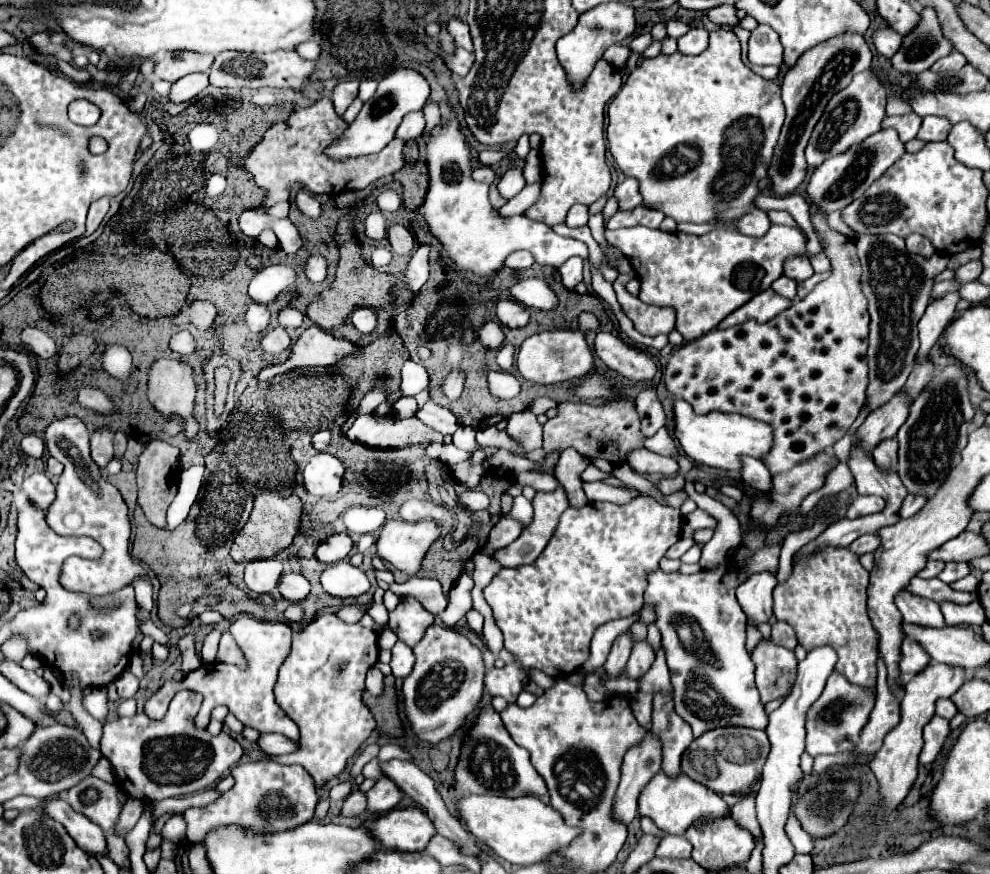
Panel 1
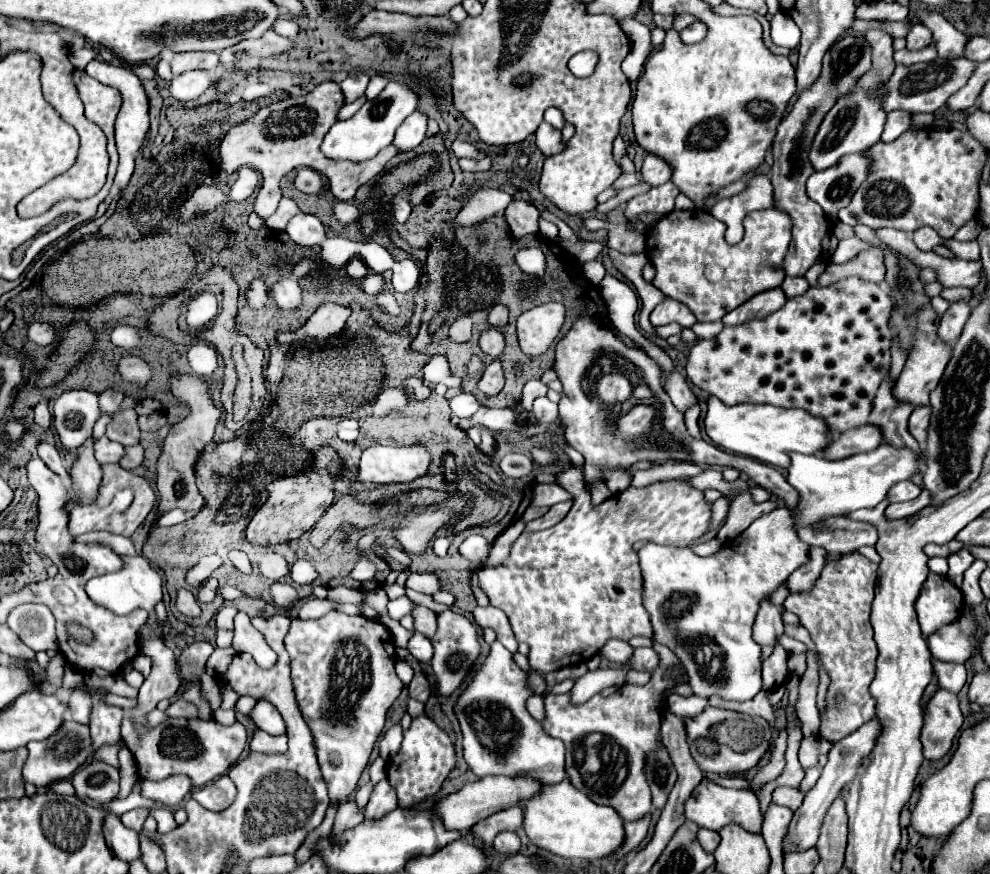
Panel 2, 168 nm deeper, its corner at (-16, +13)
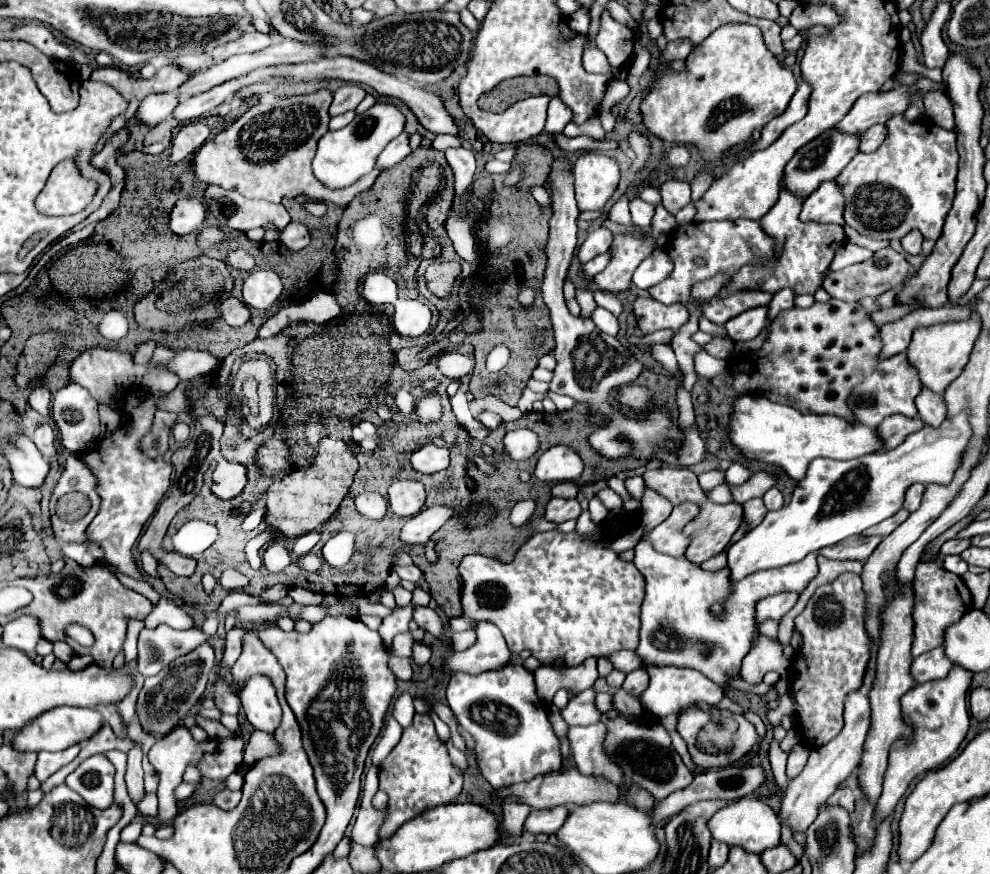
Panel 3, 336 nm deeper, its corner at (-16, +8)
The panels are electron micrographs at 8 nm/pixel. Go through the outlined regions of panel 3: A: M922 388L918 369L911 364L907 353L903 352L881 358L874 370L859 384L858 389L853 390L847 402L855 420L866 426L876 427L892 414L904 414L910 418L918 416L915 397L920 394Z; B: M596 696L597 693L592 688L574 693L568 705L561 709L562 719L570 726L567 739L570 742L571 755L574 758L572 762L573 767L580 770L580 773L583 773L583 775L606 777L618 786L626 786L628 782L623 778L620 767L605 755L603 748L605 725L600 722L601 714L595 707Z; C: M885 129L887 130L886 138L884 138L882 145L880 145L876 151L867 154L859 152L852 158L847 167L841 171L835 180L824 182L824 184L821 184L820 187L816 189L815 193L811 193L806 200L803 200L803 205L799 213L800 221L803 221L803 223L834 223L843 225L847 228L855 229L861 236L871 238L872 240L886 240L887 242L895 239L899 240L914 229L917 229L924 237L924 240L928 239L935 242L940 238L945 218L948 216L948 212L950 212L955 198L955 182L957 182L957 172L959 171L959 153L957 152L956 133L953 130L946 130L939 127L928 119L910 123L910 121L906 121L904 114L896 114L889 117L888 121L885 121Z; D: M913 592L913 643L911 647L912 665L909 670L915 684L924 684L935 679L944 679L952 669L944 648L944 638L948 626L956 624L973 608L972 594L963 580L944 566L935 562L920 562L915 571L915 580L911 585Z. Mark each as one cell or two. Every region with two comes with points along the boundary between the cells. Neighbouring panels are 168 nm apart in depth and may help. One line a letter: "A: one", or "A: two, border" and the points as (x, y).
A: one
B: two, border (599, 722), (584, 725), (570, 727)
C: two, border (835, 180), (843, 196), (842, 222), (845, 225)
D: two, border (942, 644), (927, 651), (913, 658)

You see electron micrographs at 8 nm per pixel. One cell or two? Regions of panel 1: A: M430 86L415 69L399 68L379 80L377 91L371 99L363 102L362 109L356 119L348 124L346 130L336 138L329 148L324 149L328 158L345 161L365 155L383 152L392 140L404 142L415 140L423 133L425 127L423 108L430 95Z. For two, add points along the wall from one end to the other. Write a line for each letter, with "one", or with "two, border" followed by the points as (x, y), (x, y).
A: two, border (421, 111), (408, 112), (397, 125), (395, 137)

